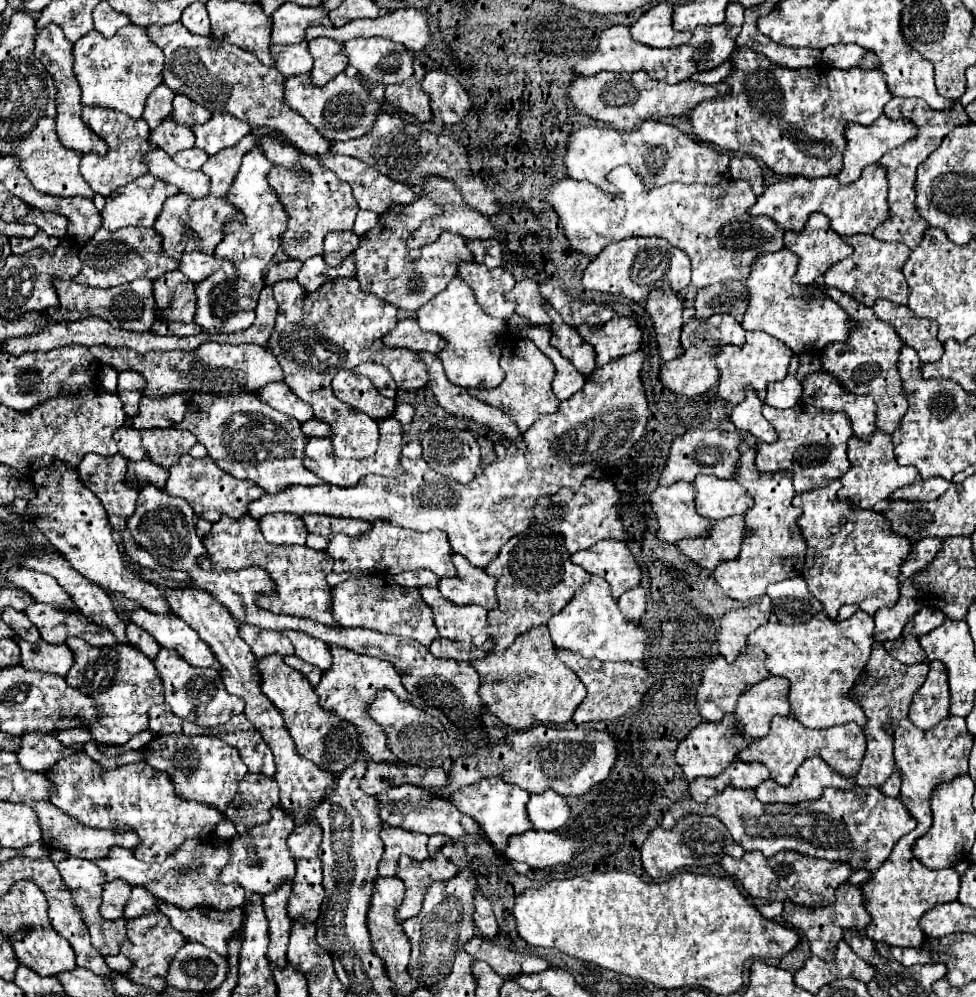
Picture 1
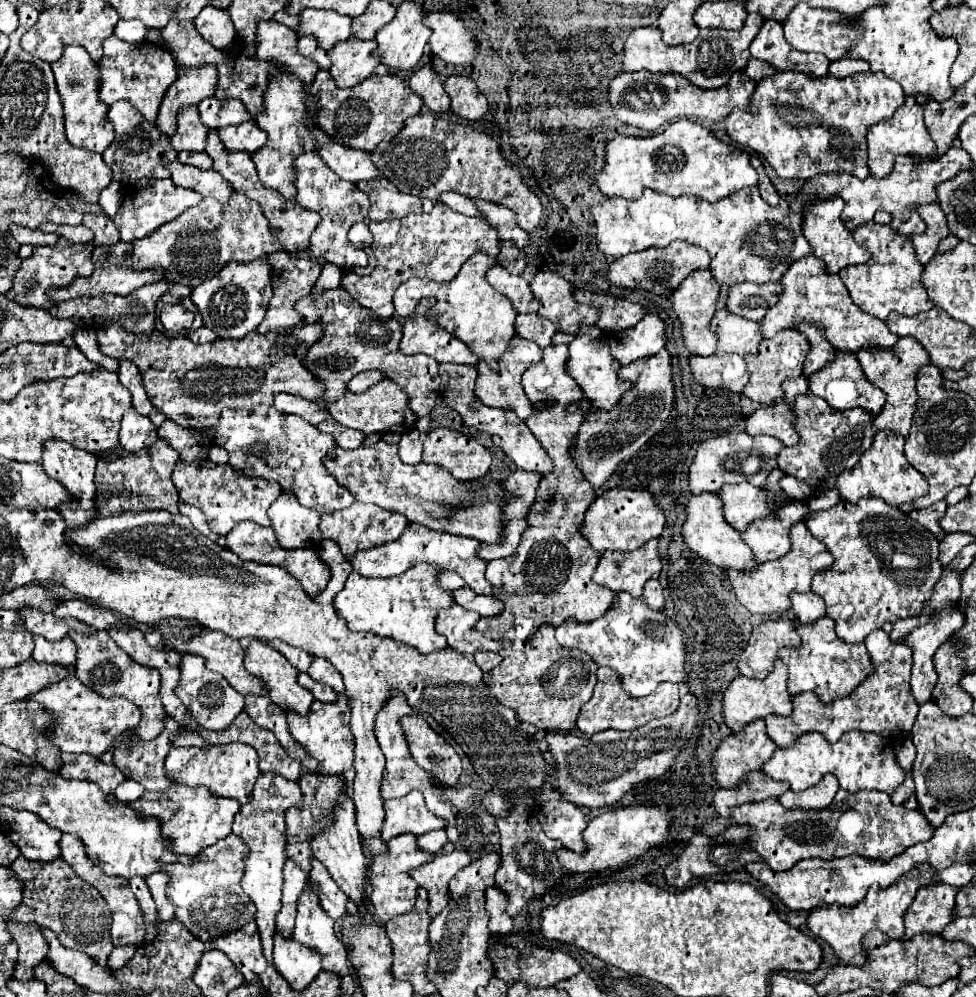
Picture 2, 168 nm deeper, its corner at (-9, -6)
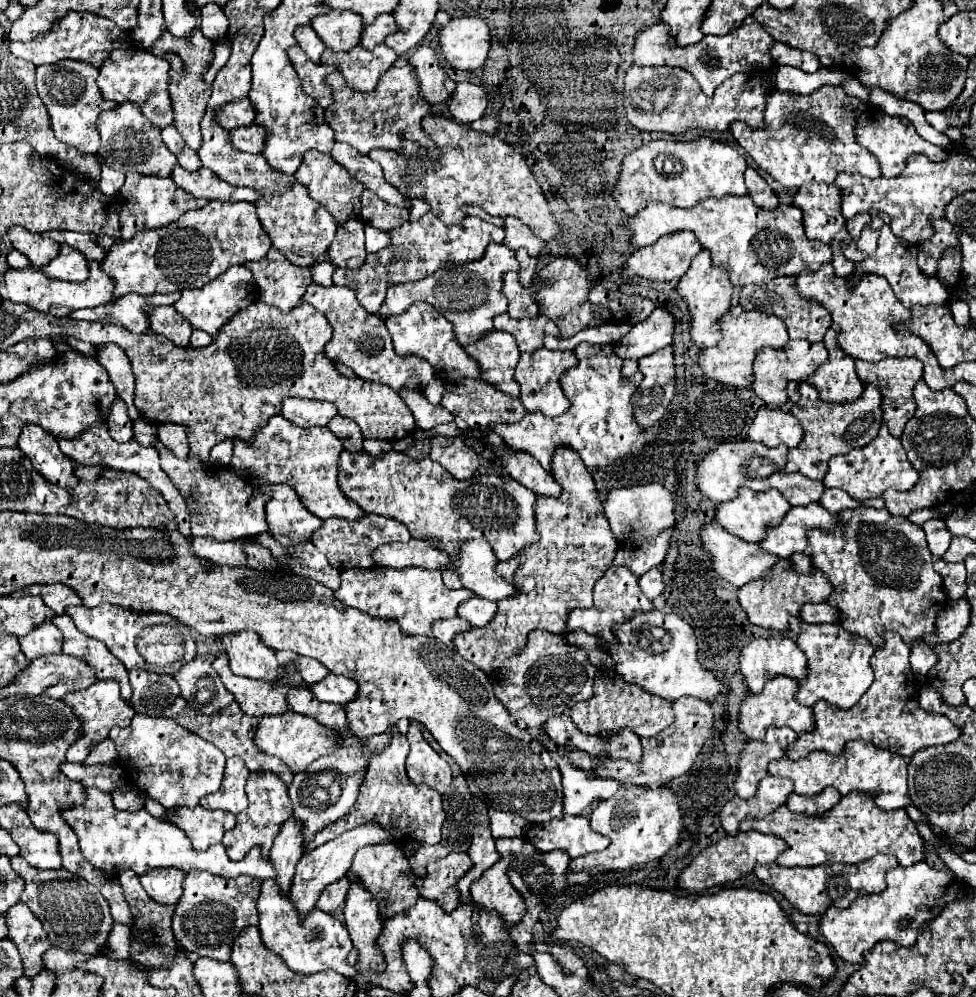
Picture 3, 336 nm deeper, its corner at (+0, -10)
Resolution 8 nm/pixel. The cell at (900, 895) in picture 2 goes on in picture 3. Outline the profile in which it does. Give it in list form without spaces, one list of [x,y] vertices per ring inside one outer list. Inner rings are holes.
[[[926,862],[908,868],[898,866],[888,872],[888,888],[884,892],[862,896],[846,910],[830,906],[820,920],[820,934],[834,946],[842,960],[864,964],[864,952],[872,950],[882,940],[892,940],[898,946],[912,946],[924,924],[930,924],[946,904],[956,898],[958,888],[960,880],[950,870],[936,870]]]

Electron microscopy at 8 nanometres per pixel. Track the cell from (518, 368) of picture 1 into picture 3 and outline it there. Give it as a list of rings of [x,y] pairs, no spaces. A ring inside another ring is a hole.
[[[490,330],[476,342],[464,346],[464,350],[482,366],[482,380],[504,390],[504,394],[520,396],[520,386],[514,380],[514,366],[520,358],[520,350],[508,332]]]

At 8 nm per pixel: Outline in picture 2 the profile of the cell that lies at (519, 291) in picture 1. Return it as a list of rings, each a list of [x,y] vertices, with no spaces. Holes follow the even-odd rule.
[[[539,272],[531,280],[531,292],[539,300],[539,314],[555,322],[557,330],[575,334],[579,326],[597,322],[597,310],[577,304],[571,296],[573,286],[553,272]]]

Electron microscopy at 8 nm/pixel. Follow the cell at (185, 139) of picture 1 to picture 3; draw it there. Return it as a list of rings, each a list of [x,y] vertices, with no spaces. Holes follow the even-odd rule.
[[[196,26],[188,38],[176,38],[168,30],[164,30],[164,34],[154,42],[154,46],[148,48],[148,52],[154,54],[154,56],[158,56],[158,58],[166,58],[170,52],[174,52],[182,60],[184,74],[178,76],[178,78],[170,78],[170,98],[172,98],[172,106],[176,110],[176,128],[182,134],[182,138],[186,140],[186,144],[190,148],[194,148],[194,150],[198,150],[200,144],[202,144],[202,138],[200,138],[200,120],[204,116],[208,98],[212,94],[212,86],[204,80],[204,72],[212,64],[212,54],[214,54],[212,48],[214,48],[214,42],[208,40],[208,38],[204,38],[200,26]]]

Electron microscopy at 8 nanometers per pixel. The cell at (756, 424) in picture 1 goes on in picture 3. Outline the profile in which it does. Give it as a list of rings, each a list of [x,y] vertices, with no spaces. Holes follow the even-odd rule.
[[[762,408],[758,410],[750,430],[748,438],[766,446],[778,446],[786,444],[788,448],[794,448],[802,442],[802,426],[798,418],[792,412],[782,412],[774,408]]]

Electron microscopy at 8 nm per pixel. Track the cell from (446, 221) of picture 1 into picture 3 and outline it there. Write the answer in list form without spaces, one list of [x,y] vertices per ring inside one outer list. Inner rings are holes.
[[[504,218],[506,220],[506,240],[504,244],[508,244],[512,250],[518,248],[526,248],[532,256],[538,256],[544,248],[544,240],[540,240],[530,226],[524,226],[524,222],[520,222],[518,218]]]

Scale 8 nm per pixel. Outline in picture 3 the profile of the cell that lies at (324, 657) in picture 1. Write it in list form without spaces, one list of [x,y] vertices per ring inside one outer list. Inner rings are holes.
[[[330,674],[328,678],[324,678],[324,682],[312,684],[312,694],[316,698],[320,698],[322,702],[332,702],[332,704],[346,706],[356,698],[358,684],[352,682],[352,678]]]

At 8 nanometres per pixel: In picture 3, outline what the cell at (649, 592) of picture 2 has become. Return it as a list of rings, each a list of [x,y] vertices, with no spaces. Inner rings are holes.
[[[654,566],[652,570],[648,570],[642,578],[640,578],[640,588],[642,588],[642,592],[648,596],[648,598],[652,598],[652,600],[656,600],[662,592],[664,592],[664,578],[662,578],[662,566]]]

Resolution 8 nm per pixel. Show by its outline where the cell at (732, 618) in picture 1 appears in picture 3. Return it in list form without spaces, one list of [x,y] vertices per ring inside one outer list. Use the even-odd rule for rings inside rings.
[[[756,638],[752,640],[740,654],[740,670],[746,678],[746,684],[750,688],[752,694],[760,694],[764,684],[768,680],[772,680],[774,676],[788,676],[794,680],[804,680],[808,676],[808,668],[806,668],[806,656],[804,652],[796,646],[796,642],[788,640],[788,638]]]

